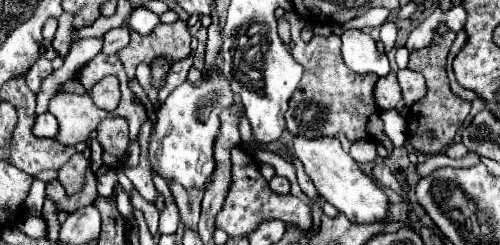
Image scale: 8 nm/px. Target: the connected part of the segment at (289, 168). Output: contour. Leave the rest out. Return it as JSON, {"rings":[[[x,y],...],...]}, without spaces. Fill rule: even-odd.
{"rings":[[[261,147],[254,149],[254,156],[261,162],[270,164],[278,176],[286,177],[291,185],[290,193],[300,198],[307,206],[313,207],[313,203],[310,202],[309,198],[302,193],[296,179],[294,166],[284,157],[278,154],[266,151]]]}

